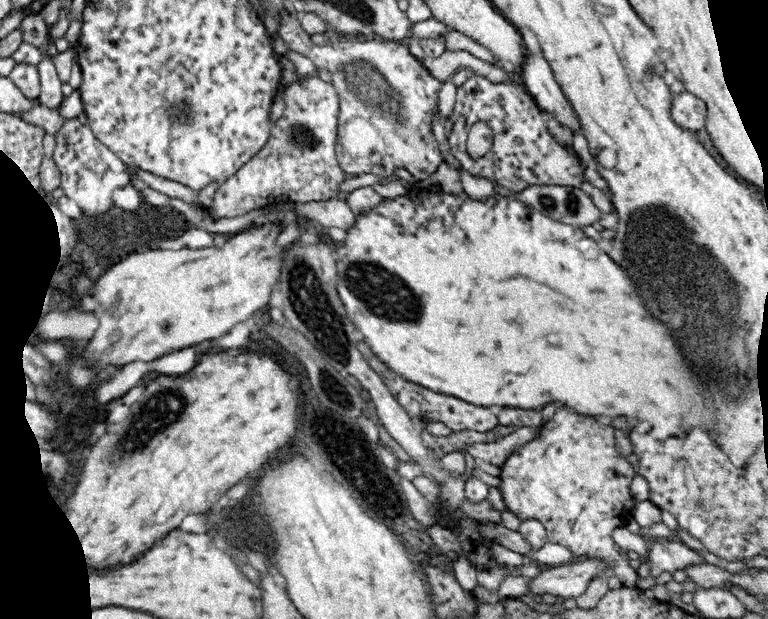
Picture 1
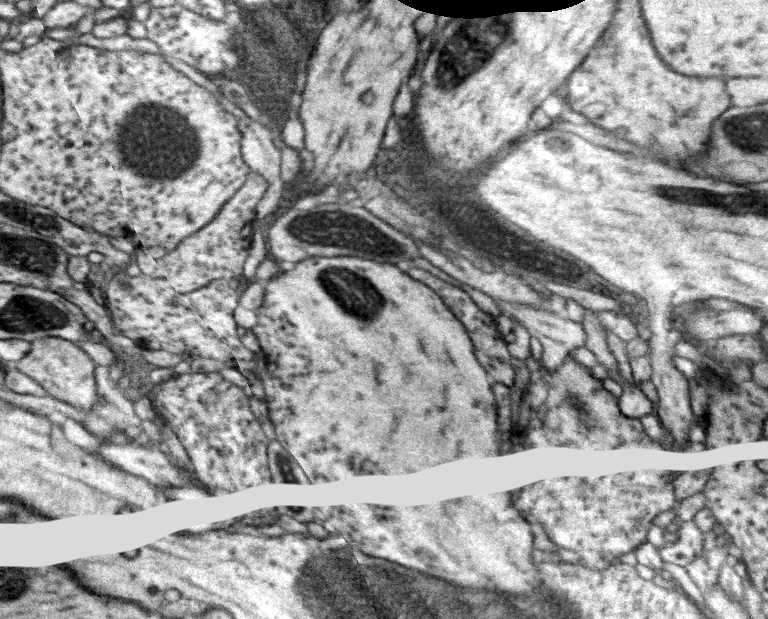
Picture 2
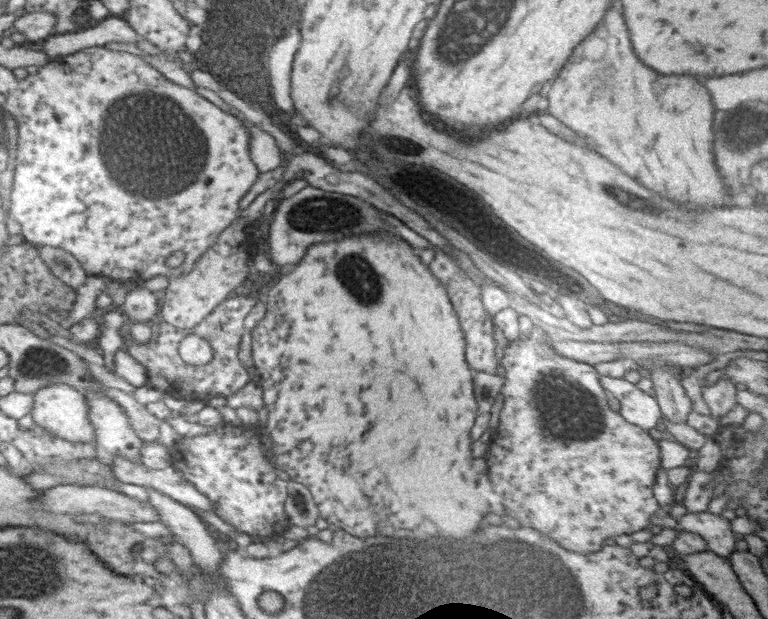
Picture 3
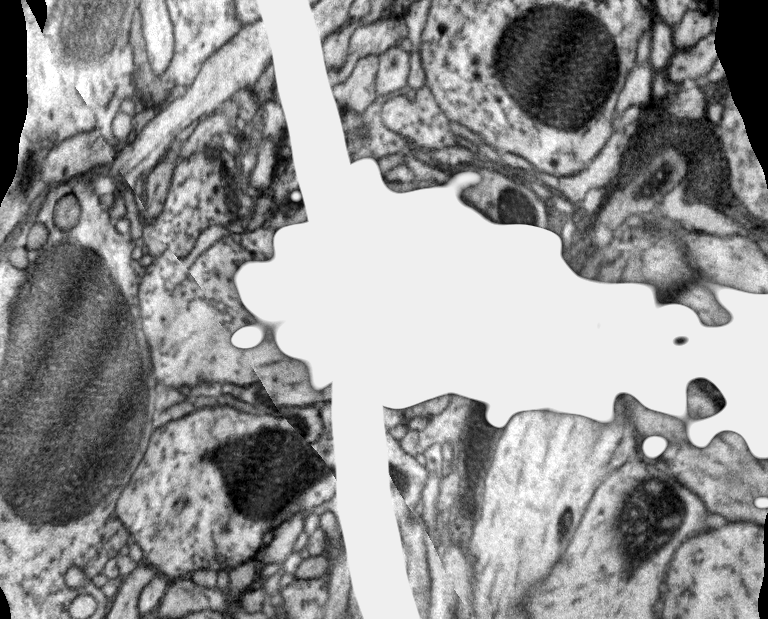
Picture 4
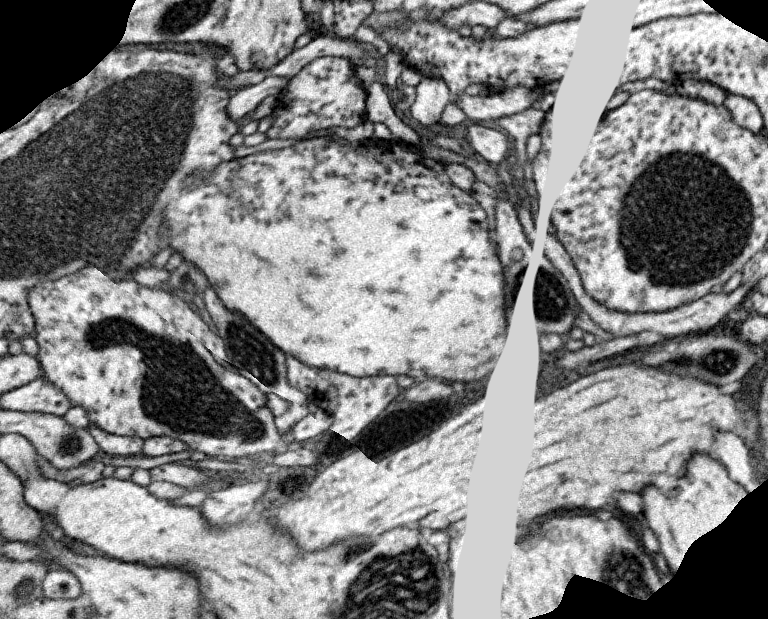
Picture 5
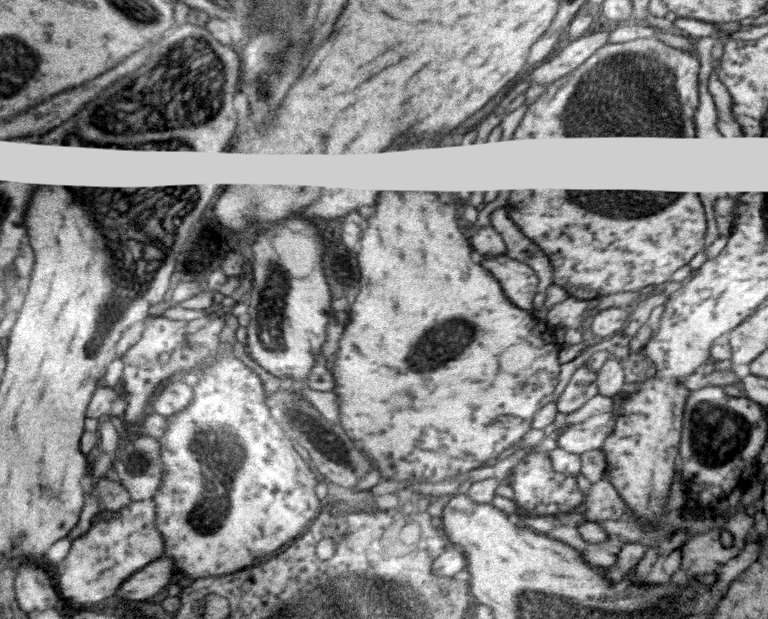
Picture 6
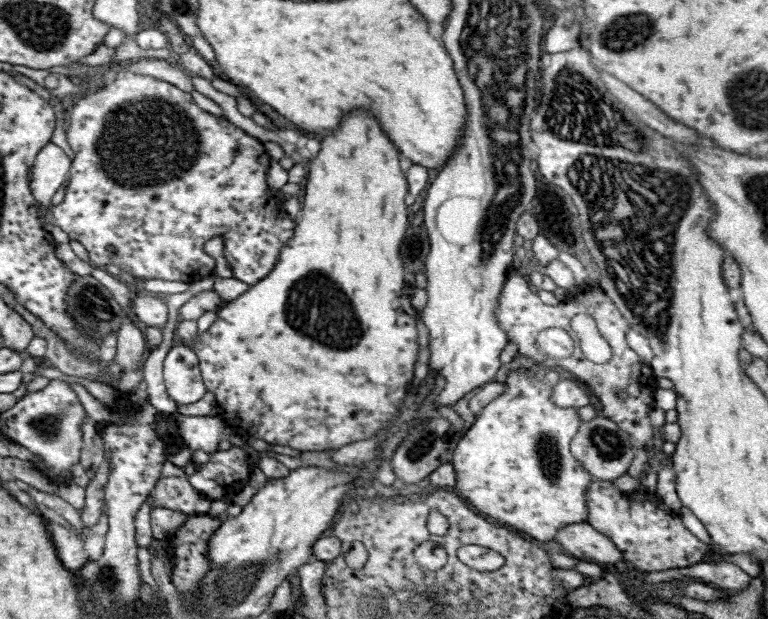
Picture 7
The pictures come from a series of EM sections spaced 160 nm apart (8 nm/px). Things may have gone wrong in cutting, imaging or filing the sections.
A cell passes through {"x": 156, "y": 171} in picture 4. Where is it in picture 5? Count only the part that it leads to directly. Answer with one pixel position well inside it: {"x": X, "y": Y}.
{"x": 244, "y": 100}

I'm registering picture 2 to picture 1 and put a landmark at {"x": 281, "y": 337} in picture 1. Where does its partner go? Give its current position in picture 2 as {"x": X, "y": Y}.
{"x": 388, "y": 204}

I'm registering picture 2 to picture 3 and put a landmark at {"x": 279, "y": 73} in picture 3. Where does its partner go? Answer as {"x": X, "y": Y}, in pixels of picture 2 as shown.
{"x": 298, "y": 81}

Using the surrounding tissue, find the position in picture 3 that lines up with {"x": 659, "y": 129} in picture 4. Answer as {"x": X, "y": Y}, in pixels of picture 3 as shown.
{"x": 211, "y": 48}

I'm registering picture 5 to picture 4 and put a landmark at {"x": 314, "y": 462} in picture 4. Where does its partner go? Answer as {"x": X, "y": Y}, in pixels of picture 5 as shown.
{"x": 224, "y": 422}

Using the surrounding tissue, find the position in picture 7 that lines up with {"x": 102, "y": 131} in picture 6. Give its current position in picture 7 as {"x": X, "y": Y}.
{"x": 660, "y": 156}

